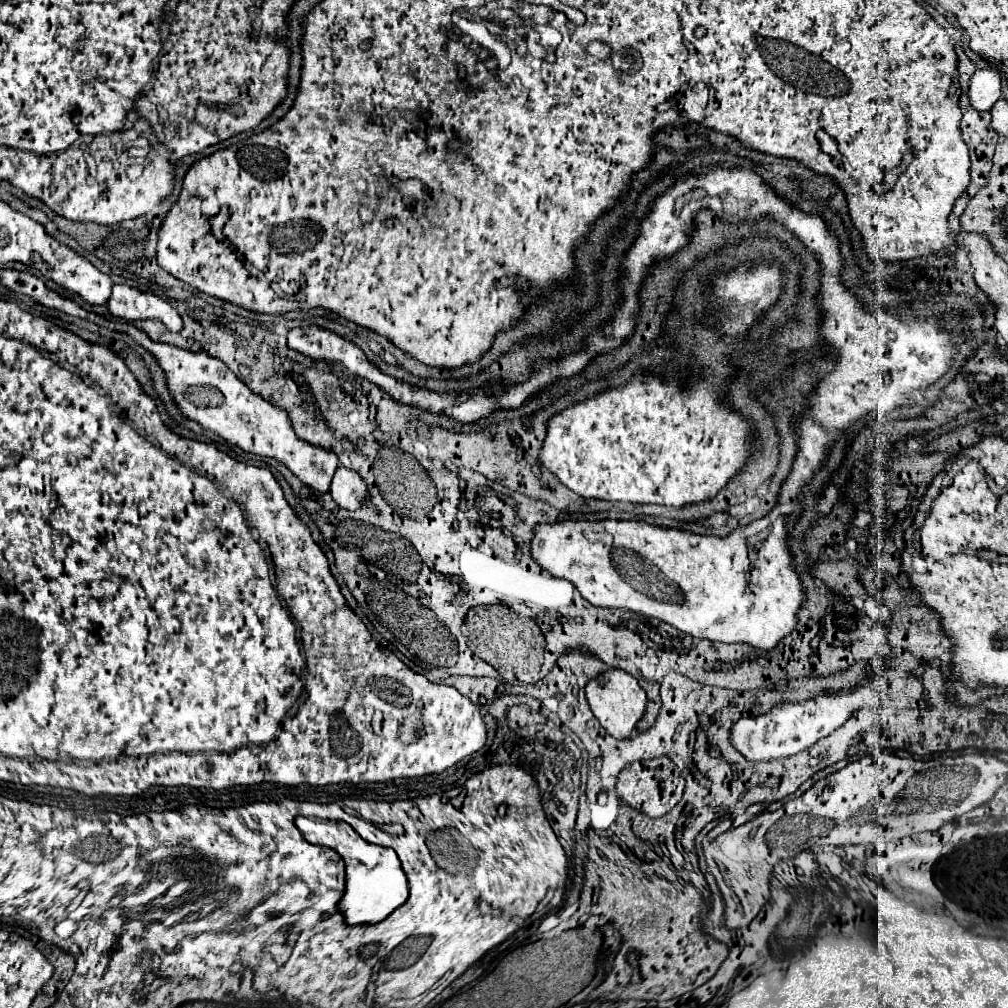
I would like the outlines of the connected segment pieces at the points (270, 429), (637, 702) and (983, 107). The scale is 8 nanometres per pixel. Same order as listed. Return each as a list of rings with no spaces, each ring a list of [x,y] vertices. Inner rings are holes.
[[[121,323],[121,333],[127,333],[129,337],[133,337],[141,347],[145,347],[155,357],[157,365],[165,371],[167,389],[169,389],[169,393],[183,417],[187,417],[195,423],[201,423],[203,429],[217,433],[227,443],[237,445],[247,453],[273,457],[273,459],[285,463],[305,485],[313,487],[315,491],[325,493],[329,489],[333,501],[343,509],[355,511],[359,507],[359,503],[367,497],[367,487],[355,471],[337,467],[339,459],[333,451],[325,451],[321,447],[315,447],[315,445],[309,445],[309,443],[297,439],[285,411],[281,411],[281,409],[273,407],[271,403],[267,403],[265,399],[253,395],[241,383],[241,379],[237,379],[237,375],[233,375],[225,367],[225,363],[221,363],[219,359],[213,359],[205,353],[191,353],[191,351],[179,349],[173,345],[155,343],[147,337],[147,333],[143,333],[141,329],[137,329],[129,323]],[[209,387],[215,387],[223,399],[217,399],[217,401],[209,399],[209,395],[207,395]],[[195,389],[199,389],[197,391],[199,395],[195,395]],[[333,471],[335,471],[335,477],[333,477]]]
[[[611,667],[611,669],[603,671],[601,675],[597,675],[595,679],[591,679],[585,685],[585,697],[587,697],[589,707],[591,707],[593,715],[597,717],[597,721],[615,739],[627,739],[631,735],[637,721],[643,717],[645,703],[647,703],[645,691],[639,687],[637,679],[621,669],[615,669],[615,667]]]
[[[977,69],[969,79],[969,101],[977,111],[991,111],[1001,99],[1001,79],[993,69]]]

